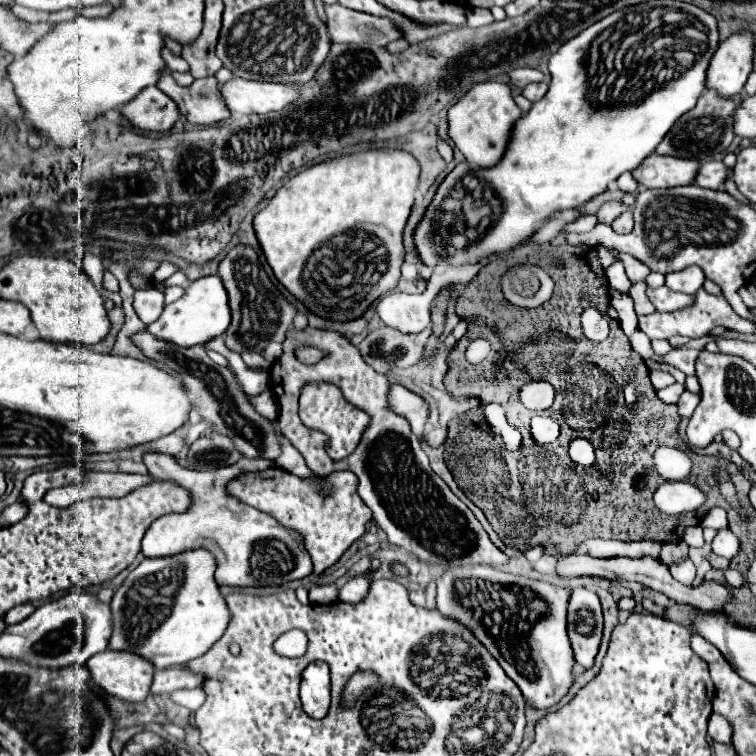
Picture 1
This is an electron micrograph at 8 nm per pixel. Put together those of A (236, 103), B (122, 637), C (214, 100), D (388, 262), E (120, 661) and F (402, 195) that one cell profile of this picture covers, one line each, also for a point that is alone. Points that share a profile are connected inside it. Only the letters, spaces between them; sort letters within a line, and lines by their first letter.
A
B
C
D F
E

